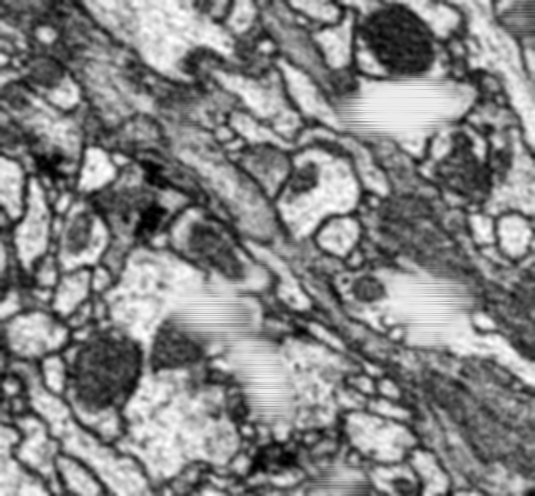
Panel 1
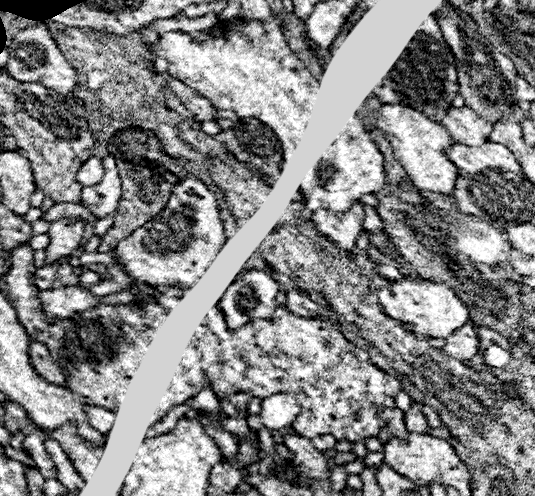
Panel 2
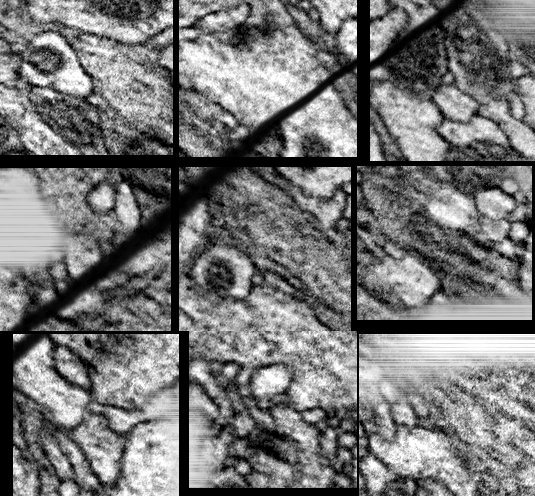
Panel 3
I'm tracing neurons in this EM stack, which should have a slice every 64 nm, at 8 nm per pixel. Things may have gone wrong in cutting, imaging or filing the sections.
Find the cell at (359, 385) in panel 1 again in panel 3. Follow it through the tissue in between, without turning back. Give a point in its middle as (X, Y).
(387, 428)

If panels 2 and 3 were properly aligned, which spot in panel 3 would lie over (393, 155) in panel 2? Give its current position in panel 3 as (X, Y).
(388, 135)

